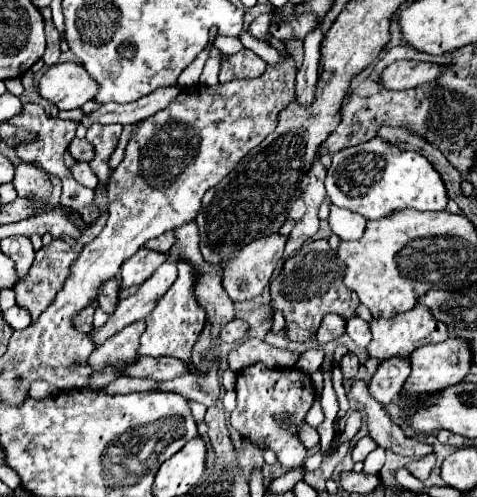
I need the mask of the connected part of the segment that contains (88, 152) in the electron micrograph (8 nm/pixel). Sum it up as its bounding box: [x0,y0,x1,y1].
[70,139,94,161]

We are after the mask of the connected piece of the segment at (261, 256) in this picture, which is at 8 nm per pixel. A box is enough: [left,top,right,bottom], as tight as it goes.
[222,233,288,301]

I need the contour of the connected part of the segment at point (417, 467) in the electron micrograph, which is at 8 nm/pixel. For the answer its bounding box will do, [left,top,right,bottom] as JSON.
[408,451,438,481]

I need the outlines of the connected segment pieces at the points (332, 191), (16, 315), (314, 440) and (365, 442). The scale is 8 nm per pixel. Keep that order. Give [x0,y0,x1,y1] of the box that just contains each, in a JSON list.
[[324,137,448,221],[4,305,32,329],[298,425,320,449],[354,435,378,461]]

